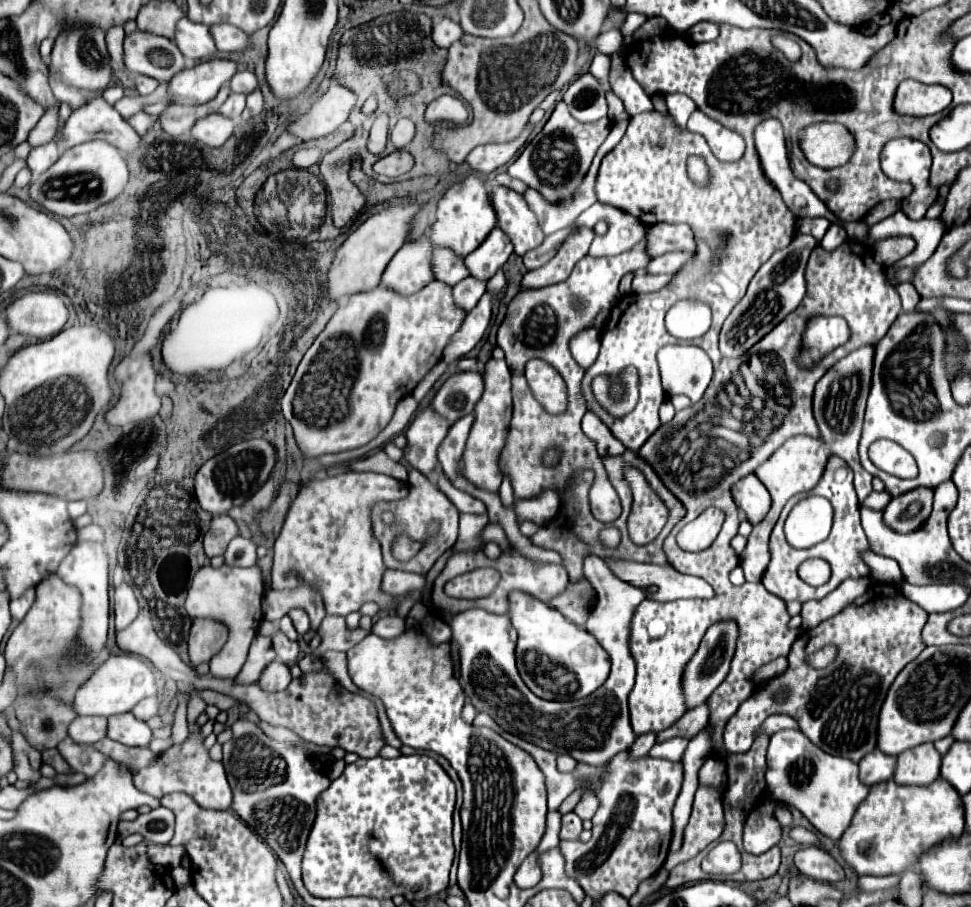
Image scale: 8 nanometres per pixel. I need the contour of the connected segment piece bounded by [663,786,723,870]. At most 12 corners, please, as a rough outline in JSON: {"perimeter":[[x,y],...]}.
{"perimeter":[[699,788],[683,844],[663,868],[691,860],[723,832],[719,792]]}

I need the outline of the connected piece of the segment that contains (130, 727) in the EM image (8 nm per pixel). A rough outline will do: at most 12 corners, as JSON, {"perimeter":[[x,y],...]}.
{"perimeter":[[131,712],[107,718],[107,738],[149,746],[153,732]]}

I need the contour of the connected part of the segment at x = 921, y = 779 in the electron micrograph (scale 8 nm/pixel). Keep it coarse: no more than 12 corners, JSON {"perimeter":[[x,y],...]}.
{"perimeter":[[931,742],[897,756],[895,782],[931,784],[941,754]]}

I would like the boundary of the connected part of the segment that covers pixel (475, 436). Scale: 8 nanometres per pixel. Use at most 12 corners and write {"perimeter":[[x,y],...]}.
{"perimeter":[[485,364],[461,474],[497,492],[511,420],[511,372]]}

